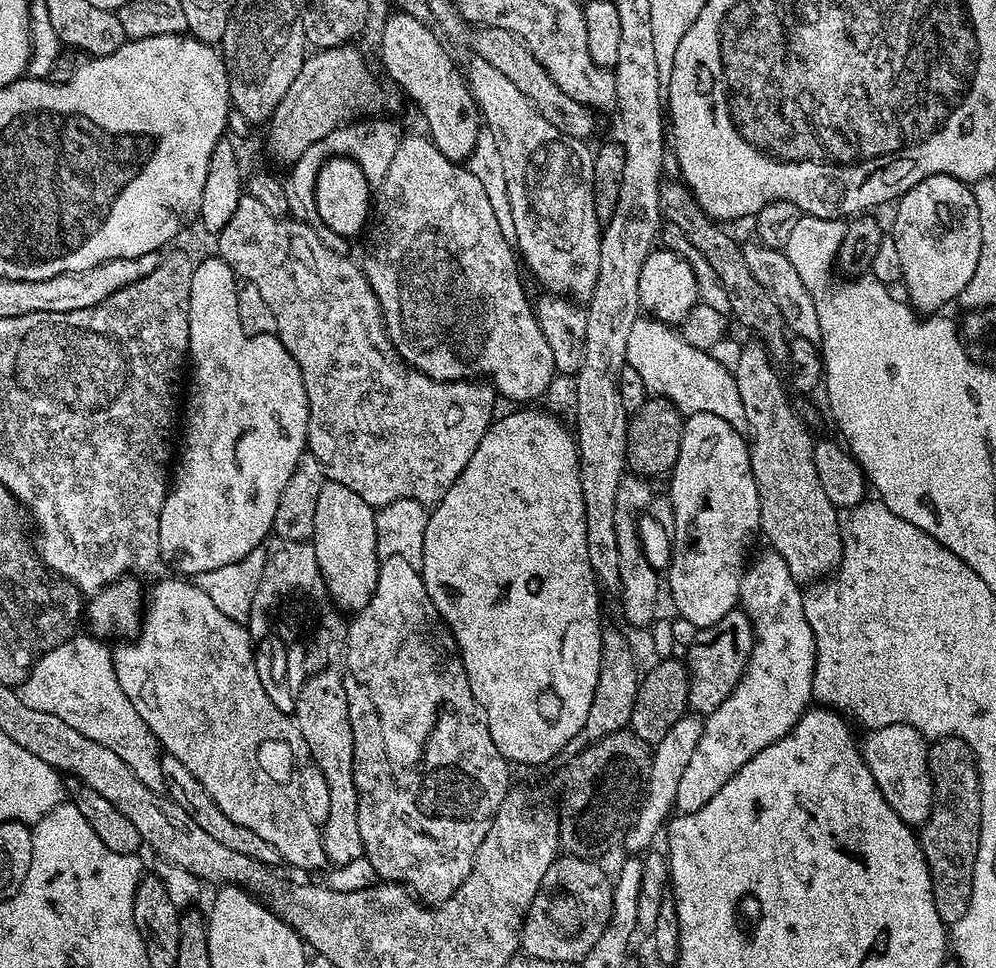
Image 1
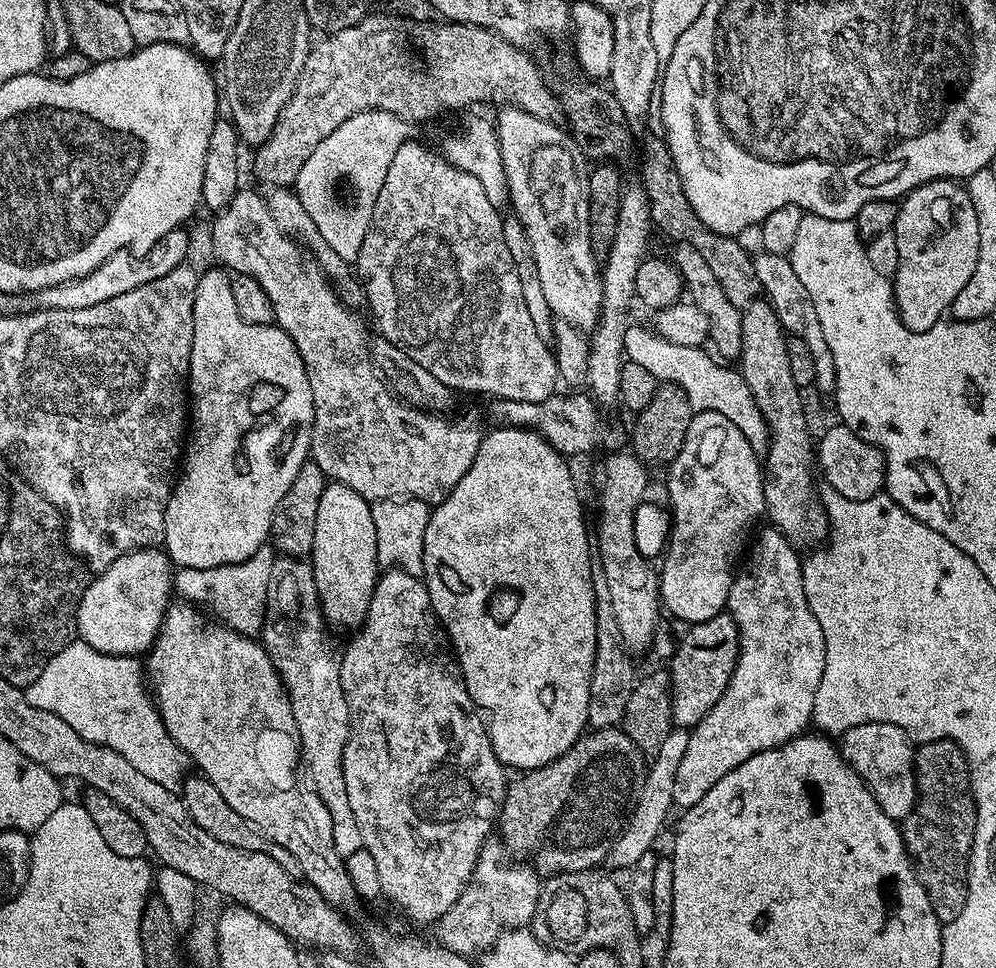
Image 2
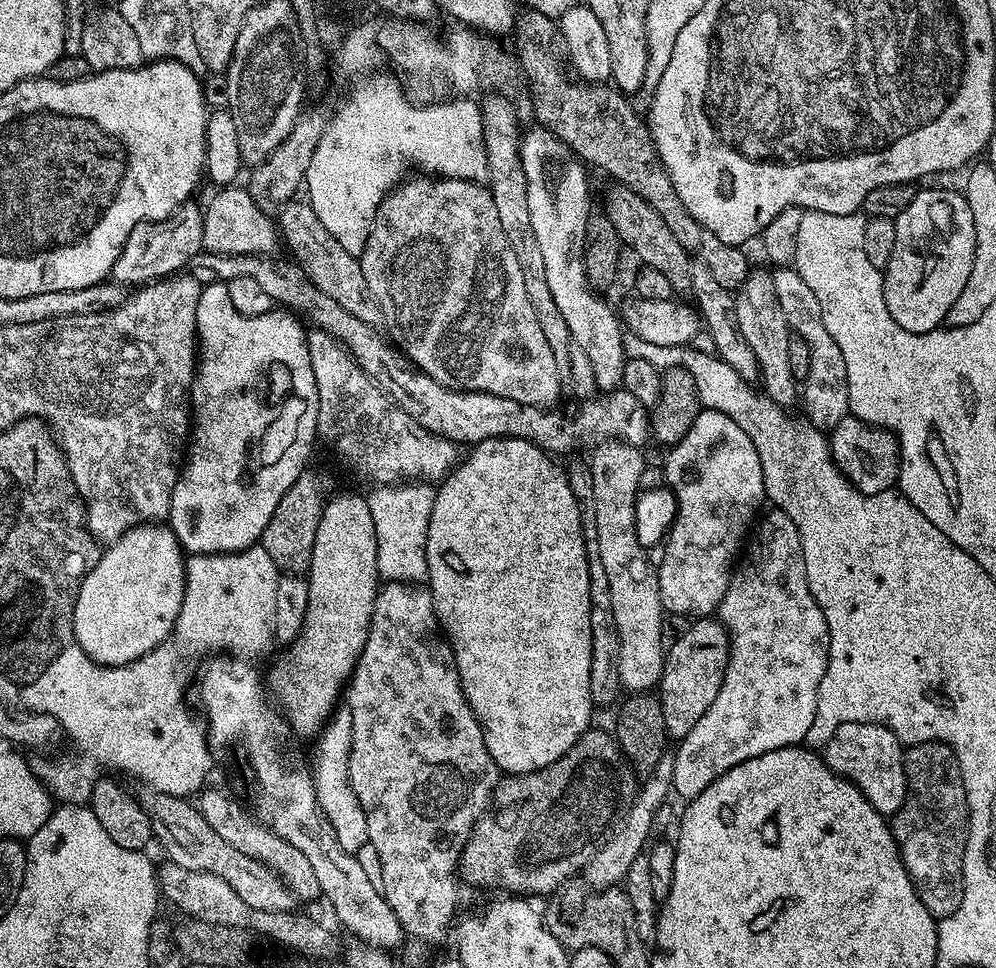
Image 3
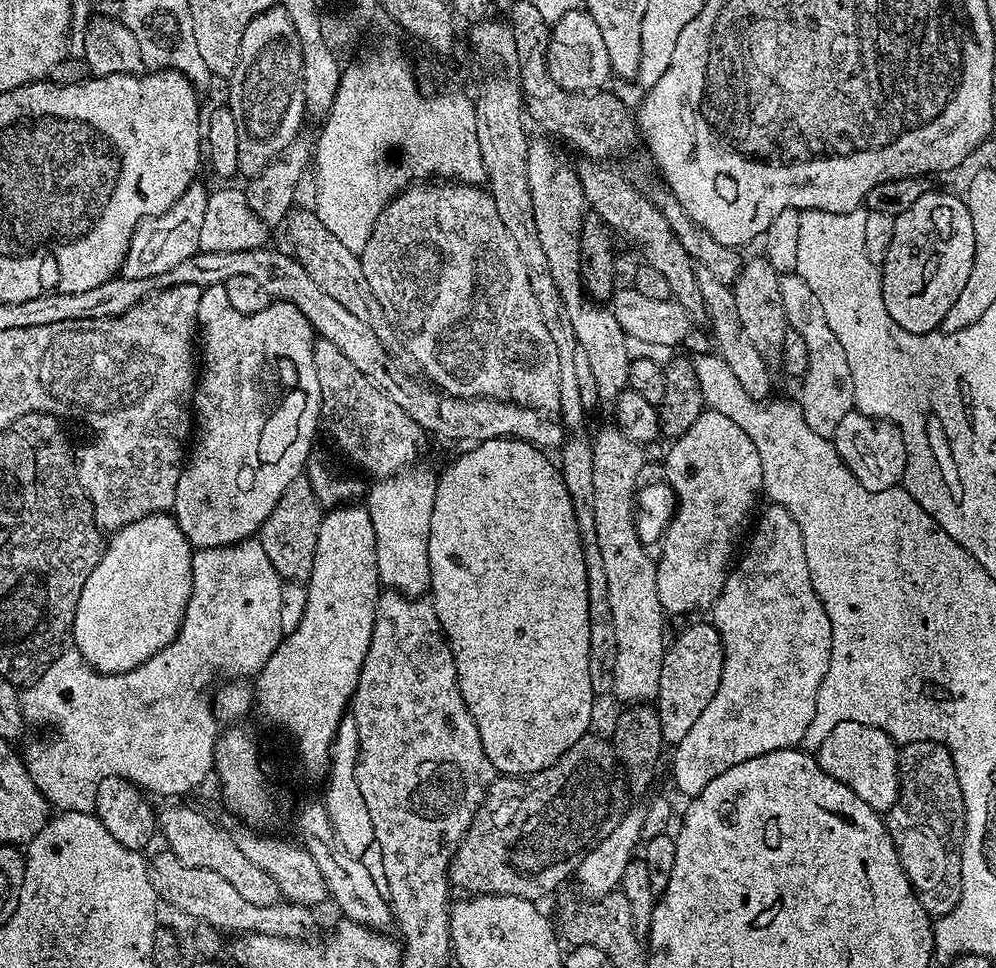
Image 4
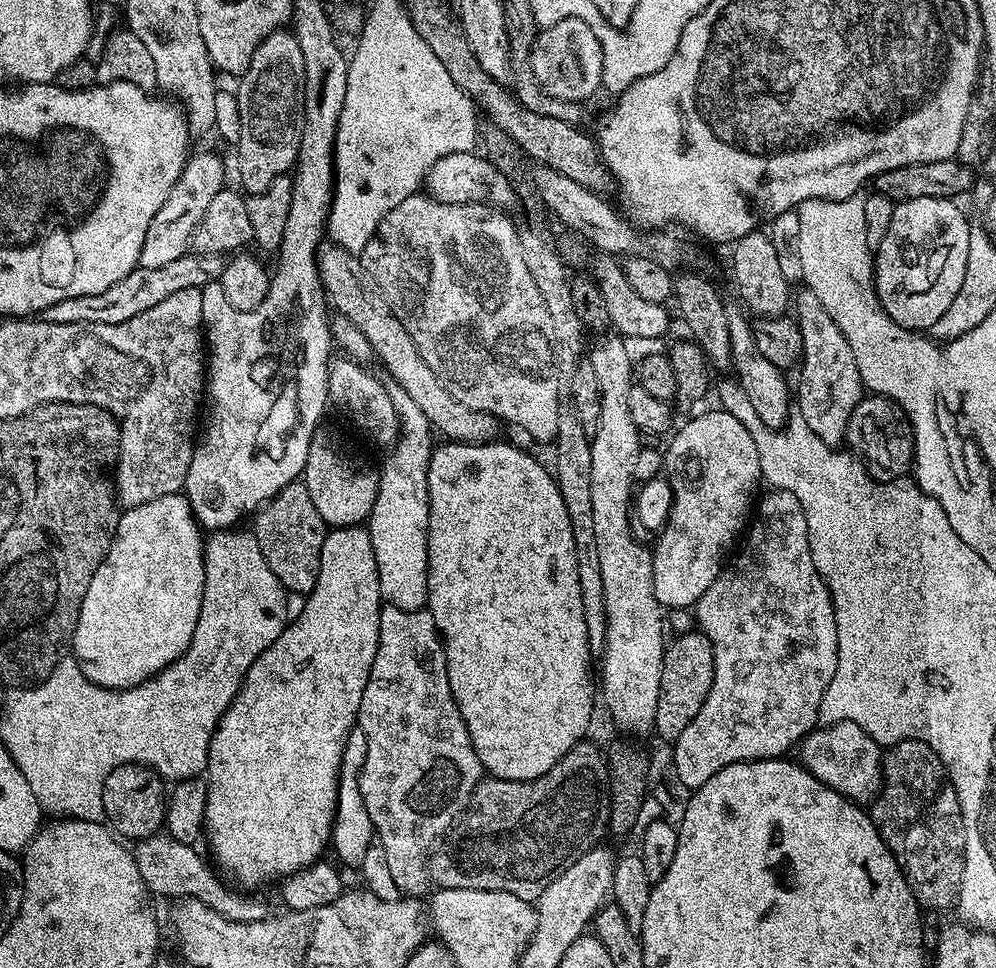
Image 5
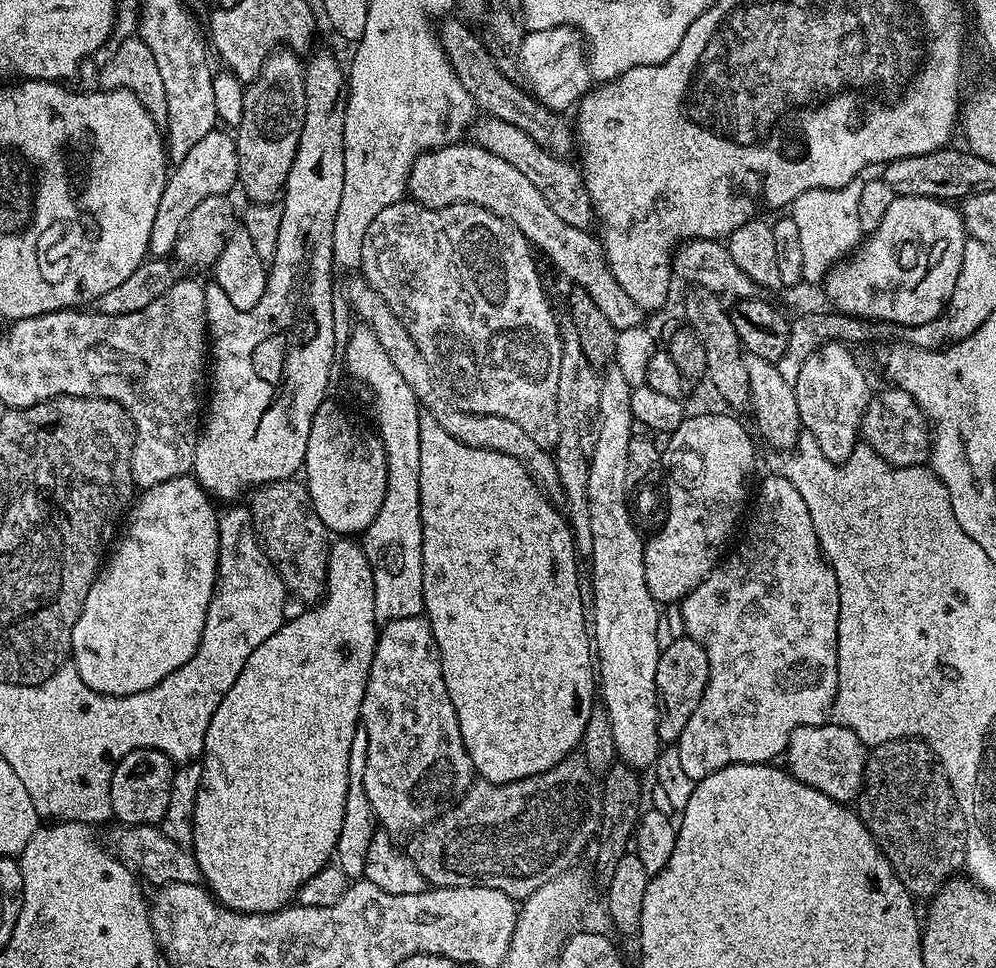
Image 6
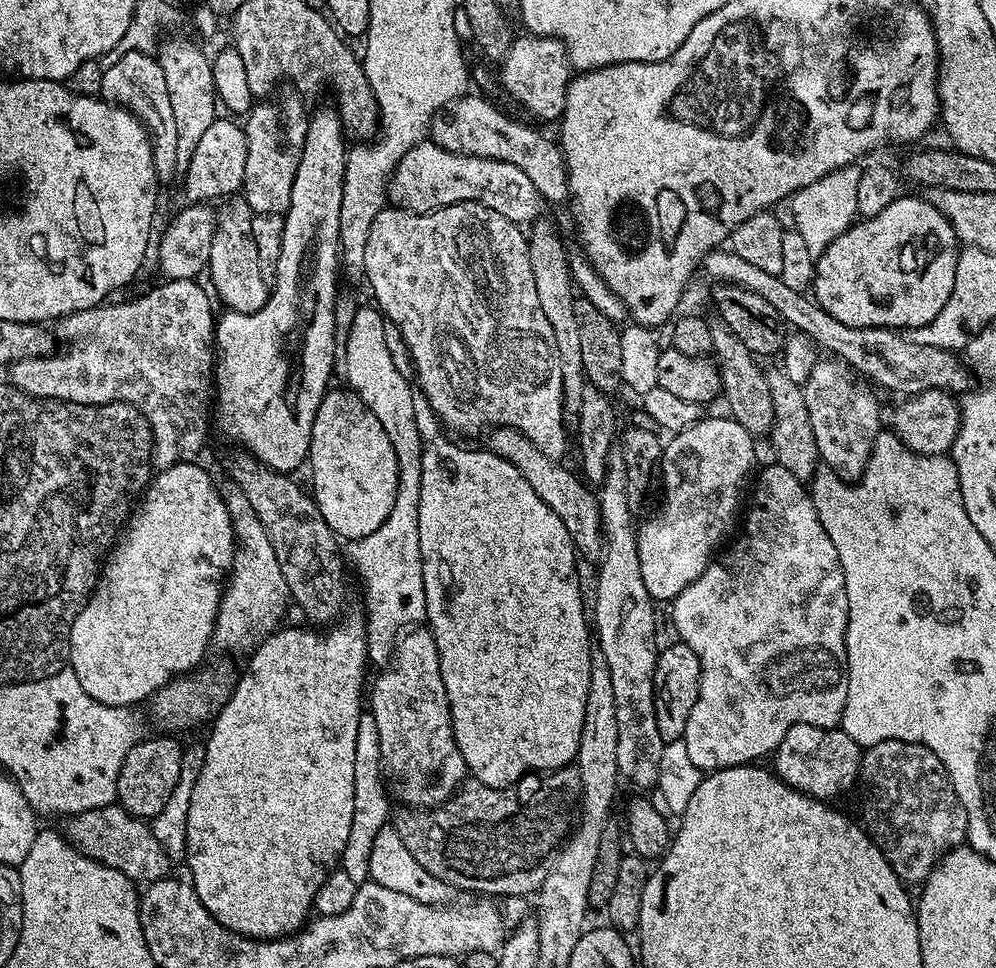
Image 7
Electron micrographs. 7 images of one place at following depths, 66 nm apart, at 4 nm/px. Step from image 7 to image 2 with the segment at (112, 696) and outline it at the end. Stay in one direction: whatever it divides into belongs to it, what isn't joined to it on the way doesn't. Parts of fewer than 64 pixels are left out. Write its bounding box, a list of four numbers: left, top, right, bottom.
[76,546,174,656]

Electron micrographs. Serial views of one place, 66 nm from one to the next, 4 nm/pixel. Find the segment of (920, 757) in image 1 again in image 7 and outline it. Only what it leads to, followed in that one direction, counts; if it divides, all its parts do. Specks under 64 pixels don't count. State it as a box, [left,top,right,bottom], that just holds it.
[774,724,862,801]

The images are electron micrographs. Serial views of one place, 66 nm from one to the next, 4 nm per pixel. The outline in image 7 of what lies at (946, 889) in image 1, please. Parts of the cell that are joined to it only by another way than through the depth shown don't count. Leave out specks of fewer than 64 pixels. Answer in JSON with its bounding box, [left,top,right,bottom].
[858,740,968,885]

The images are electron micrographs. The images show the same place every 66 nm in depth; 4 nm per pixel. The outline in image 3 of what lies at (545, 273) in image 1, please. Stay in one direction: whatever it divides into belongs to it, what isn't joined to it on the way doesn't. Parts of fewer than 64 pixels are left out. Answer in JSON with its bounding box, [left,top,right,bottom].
[520,126,626,390]

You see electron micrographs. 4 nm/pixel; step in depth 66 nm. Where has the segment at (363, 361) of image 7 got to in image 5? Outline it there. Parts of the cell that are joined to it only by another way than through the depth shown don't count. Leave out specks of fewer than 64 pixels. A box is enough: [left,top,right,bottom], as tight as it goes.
[366,386,434,610]

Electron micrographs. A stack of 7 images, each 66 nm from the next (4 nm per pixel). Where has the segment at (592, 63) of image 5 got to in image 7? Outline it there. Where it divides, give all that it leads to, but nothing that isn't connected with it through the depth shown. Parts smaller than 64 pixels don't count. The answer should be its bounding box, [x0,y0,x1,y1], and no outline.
[498,34,570,121]

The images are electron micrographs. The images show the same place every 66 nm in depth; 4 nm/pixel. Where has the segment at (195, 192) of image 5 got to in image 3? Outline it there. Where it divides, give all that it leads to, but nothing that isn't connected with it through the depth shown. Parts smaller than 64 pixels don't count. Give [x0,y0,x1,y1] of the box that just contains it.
[111,202,204,286]

